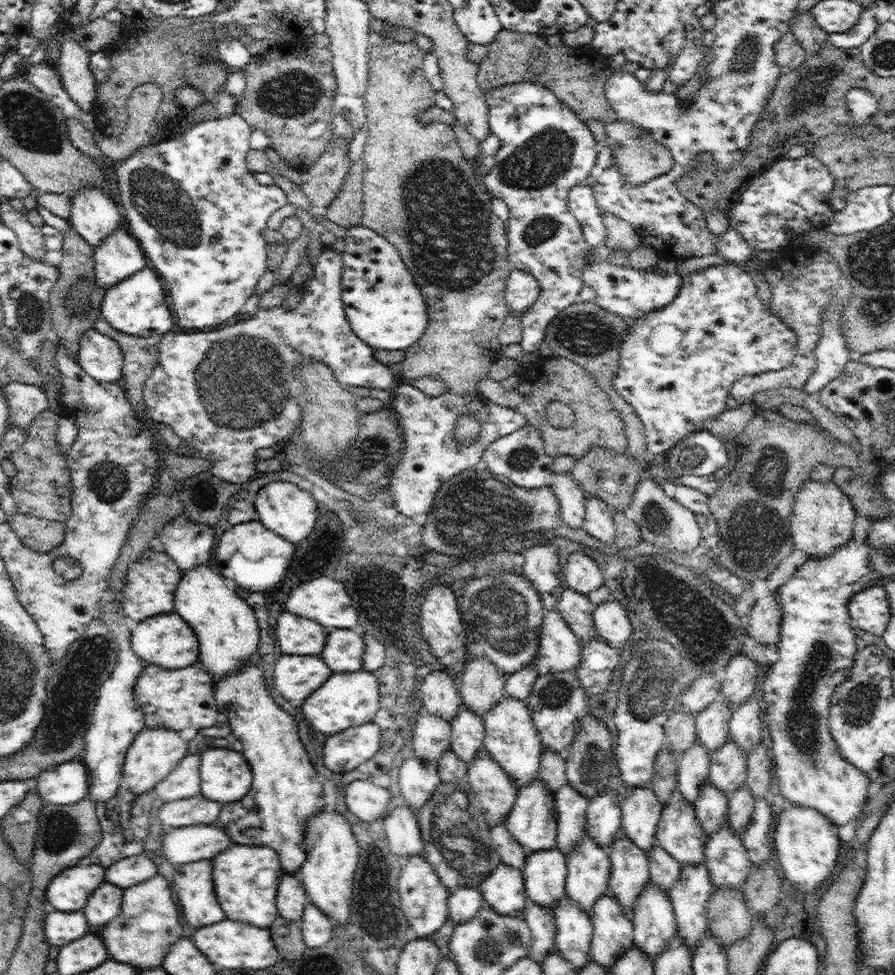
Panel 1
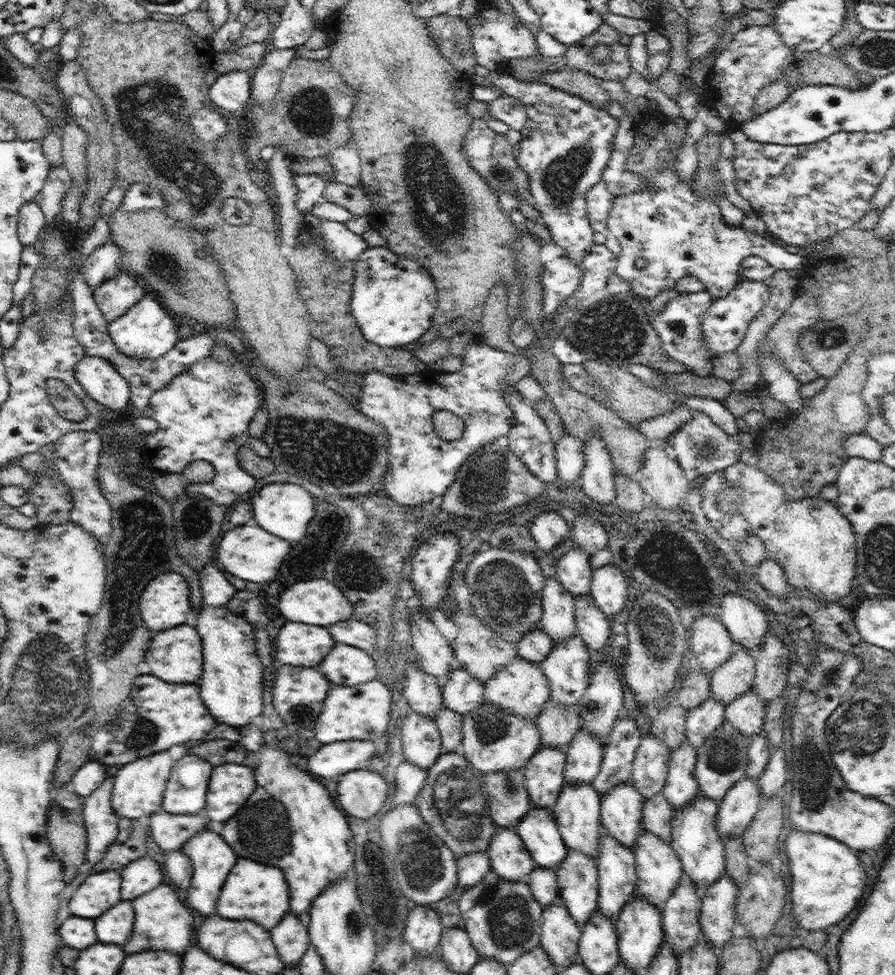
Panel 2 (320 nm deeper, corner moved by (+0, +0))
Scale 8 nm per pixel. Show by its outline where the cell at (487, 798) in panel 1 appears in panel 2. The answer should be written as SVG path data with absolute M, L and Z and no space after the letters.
M482 701L471 713L463 716L462 732L461 752L484 774L522 769L541 746L537 720L517 717L490 701Z

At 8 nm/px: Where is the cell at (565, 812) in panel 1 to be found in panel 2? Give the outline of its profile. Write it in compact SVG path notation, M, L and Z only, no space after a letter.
M582 724L573 739L565 749L565 784L591 783L600 772L605 746Z

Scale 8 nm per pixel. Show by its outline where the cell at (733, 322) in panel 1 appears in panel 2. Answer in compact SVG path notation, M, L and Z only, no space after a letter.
M741 280L734 290L722 298L713 298L710 308L703 314L702 332L703 338L709 349L713 352L713 358L719 354L736 351L741 340L745 337L750 322L760 312L760 309L768 302L770 289L765 281Z

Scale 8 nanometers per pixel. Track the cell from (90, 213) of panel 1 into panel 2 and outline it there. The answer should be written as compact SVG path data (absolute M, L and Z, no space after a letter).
M107 242L94 250L82 265L81 273L92 292L104 284L108 278L114 278L121 271L121 257L118 246Z

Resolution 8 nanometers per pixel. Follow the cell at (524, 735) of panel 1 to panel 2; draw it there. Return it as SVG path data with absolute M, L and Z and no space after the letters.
M518 656L485 682L483 695L484 701L490 701L493 705L498 705L501 709L517 717L536 721L539 712L551 699L551 690L540 663L533 663Z

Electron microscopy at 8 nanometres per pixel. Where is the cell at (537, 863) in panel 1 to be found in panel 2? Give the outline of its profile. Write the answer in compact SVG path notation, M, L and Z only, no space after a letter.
M533 807L516 829L538 867L558 869L569 848L562 840L551 809Z

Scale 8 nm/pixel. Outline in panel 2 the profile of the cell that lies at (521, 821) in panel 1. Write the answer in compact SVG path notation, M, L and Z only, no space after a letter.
M540 746L525 764L525 785L534 807L551 809L565 784L565 750Z

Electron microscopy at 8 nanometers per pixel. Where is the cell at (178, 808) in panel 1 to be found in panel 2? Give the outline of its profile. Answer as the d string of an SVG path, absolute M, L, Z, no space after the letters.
M162 807L151 814L146 822L152 832L152 840L162 850L179 850L192 835L210 826L204 811L198 814L170 814Z

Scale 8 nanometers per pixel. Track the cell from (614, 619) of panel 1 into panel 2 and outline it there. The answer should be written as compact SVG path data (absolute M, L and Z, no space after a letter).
M614 563L593 570L590 595L594 603L608 617L618 614L629 600L628 578Z

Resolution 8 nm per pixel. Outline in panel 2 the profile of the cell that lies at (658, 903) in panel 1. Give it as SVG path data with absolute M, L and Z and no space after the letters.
M646 829L638 833L636 846L633 850L637 870L636 890L634 898L644 899L662 908L662 904L671 897L672 891L682 880L683 866L671 843L663 838L649 833Z

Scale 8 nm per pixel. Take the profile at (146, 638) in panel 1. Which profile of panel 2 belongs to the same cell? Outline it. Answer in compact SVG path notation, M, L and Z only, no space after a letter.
M182 623L168 630L151 631L151 641L145 660L151 674L172 684L197 683L203 673L203 646L196 627Z

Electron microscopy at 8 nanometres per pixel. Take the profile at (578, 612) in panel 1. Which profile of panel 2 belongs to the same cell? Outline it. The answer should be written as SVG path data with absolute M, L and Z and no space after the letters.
M580 547L571 548L556 564L555 579L575 600L590 594L593 568L591 557Z

